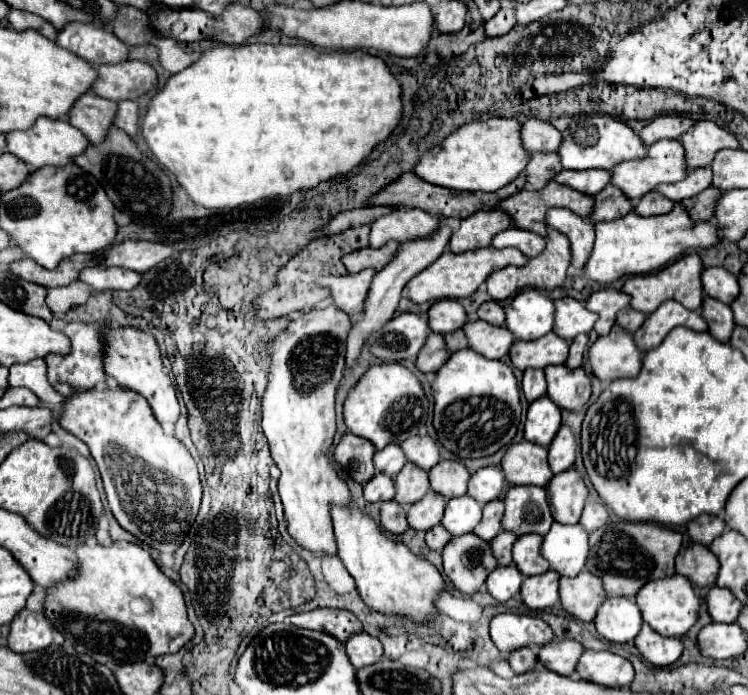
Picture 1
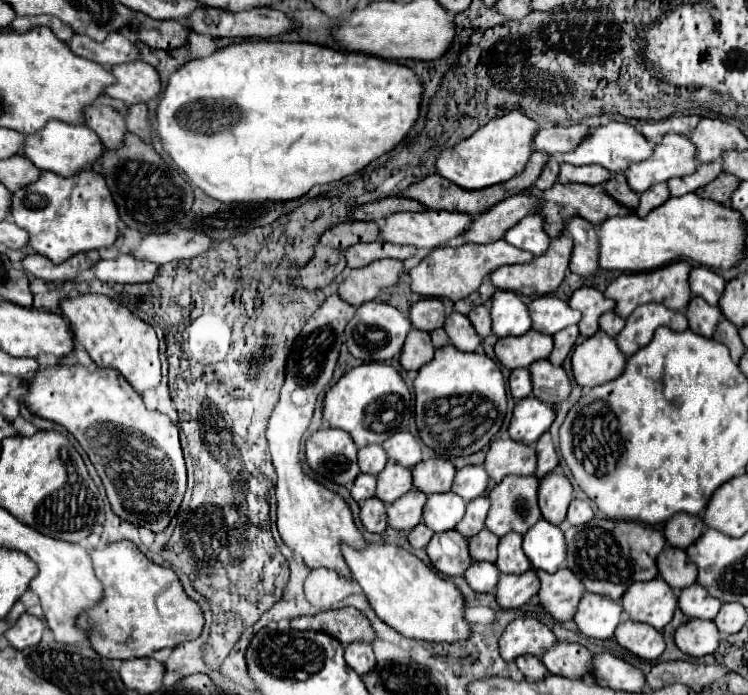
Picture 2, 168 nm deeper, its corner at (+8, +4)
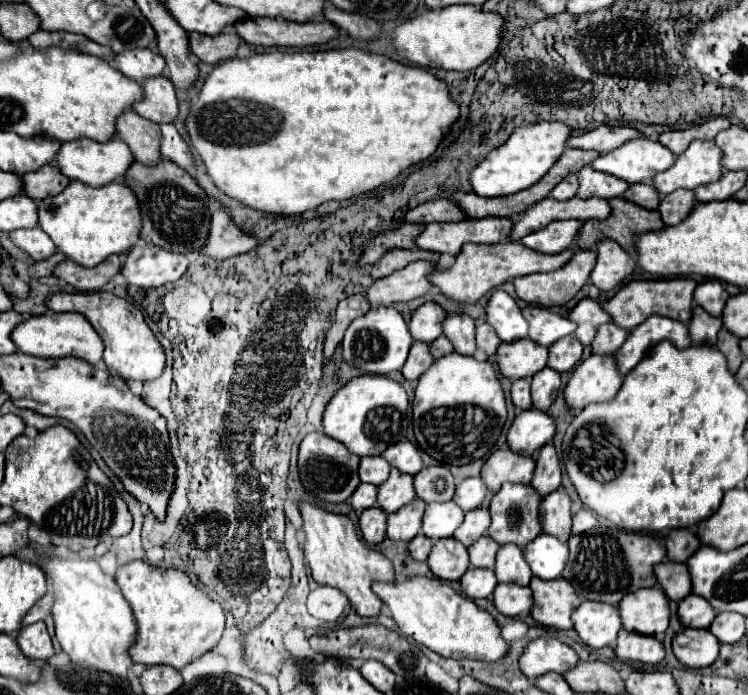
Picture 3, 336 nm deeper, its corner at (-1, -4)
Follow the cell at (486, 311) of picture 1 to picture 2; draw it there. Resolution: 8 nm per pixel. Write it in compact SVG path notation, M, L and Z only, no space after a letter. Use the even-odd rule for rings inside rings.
M477 304L473 306L473 310L467 314L471 324L475 326L475 330L485 338L491 334L491 310L489 304Z

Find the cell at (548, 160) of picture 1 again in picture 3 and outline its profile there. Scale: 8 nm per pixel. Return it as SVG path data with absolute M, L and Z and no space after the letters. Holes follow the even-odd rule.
M570 174L550 192L550 196L556 200L568 200L568 198L574 198L576 192L578 192L578 176Z

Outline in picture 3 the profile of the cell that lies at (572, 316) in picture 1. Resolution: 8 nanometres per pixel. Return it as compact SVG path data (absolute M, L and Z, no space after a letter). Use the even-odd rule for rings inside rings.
M526 306L522 308L524 318L530 324L528 336L540 344L540 346L552 346L556 340L574 334L576 324L548 308L540 308L540 306Z

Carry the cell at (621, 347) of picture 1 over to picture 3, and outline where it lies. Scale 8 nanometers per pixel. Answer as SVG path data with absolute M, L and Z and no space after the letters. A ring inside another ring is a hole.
M592 354L574 368L572 378L564 386L564 402L570 410L582 410L594 402L612 400L620 386L622 376L614 356Z

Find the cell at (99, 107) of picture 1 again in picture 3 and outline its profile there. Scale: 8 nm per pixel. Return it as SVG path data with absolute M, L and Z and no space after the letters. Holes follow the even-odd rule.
M126 110L120 118L118 118L118 138L124 140L132 152L134 152L134 158L136 162L140 164L146 164L146 166L156 166L160 160L162 160L162 154L160 154L160 126L138 116L134 110Z

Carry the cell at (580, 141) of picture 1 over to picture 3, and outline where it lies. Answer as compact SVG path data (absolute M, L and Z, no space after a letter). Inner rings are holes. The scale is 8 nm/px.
M634 138L622 144L620 148L598 156L590 166L600 172L608 172L616 178L626 180L628 184L644 182L652 184L652 178L658 172L668 170L676 162L676 156L668 152L660 142L650 138Z

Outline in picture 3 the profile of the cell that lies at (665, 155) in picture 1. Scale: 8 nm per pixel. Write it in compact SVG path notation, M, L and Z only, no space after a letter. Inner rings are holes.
M694 140L678 158L676 164L654 176L656 190L664 196L678 188L694 190L702 184L720 180L724 174L722 152L714 142Z

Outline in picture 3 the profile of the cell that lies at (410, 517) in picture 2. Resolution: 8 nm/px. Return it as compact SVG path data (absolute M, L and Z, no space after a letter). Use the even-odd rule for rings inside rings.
M414 498L412 504L406 504L398 512L388 514L386 538L410 542L412 536L416 536L420 532L420 528L422 528L424 508L426 508L426 502L422 502L420 498Z

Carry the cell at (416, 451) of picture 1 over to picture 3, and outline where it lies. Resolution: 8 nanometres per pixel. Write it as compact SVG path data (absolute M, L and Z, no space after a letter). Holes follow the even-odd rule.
M412 442L392 444L392 448L386 448L382 452L382 456L388 460L388 464L398 468L400 472L406 472L406 474L414 476L414 474L418 474L422 470L420 450Z

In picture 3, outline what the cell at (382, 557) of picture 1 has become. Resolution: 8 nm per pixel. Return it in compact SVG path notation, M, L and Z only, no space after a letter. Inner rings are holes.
M414 576L408 580L396 580L394 584L376 582L372 590L388 606L402 634L410 636L416 644L422 644L444 658L496 662L508 654L508 642L500 634L498 622L486 610L480 610L470 598L460 596L438 578Z

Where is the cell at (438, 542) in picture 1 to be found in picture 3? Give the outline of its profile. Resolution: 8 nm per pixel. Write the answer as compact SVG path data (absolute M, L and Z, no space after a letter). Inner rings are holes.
M424 534L414 536L410 540L410 544L408 544L408 552L410 552L410 556L414 560L426 560L428 554L430 554L430 550L432 550L432 542Z

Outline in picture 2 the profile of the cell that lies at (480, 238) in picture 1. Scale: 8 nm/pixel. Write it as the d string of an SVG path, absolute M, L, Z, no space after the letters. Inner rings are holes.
M515 194L505 198L503 202L495 204L487 212L475 216L475 220L469 224L469 228L461 234L463 242L475 242L475 244L487 244L501 240L503 234L515 226L521 218L535 212L535 198L527 194Z

